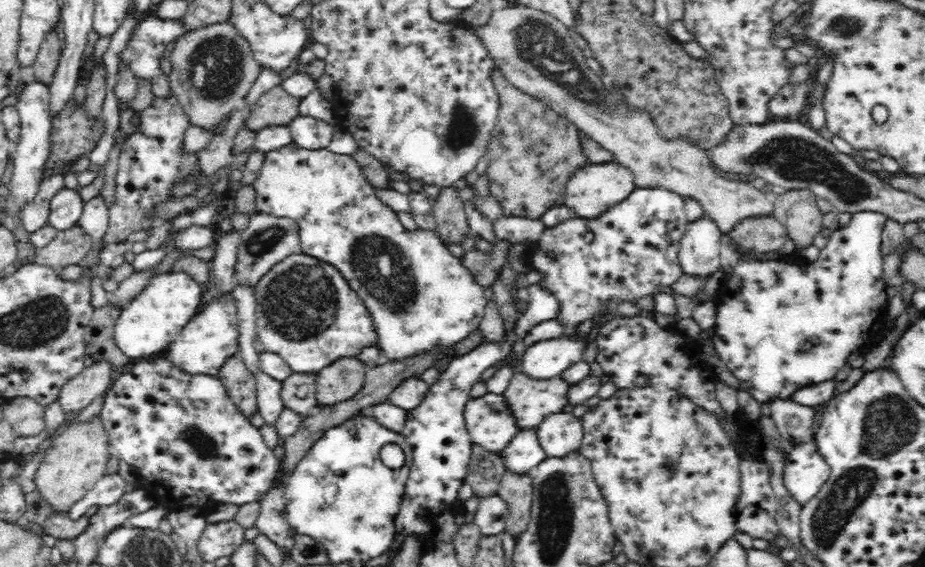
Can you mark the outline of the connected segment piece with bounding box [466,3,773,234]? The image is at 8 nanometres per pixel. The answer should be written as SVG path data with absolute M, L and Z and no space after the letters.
M519 3L507 4L500 9L494 10L491 17L485 22L484 25L476 25L474 27L474 25L470 26L470 24L468 24L466 29L470 30L472 33L476 34L476 36L479 37L481 43L484 45L485 50L488 51L489 58L493 60L496 68L504 74L504 77L513 86L516 86L516 88L528 94L540 97L540 99L544 99L544 101L548 103L548 106L550 106L550 108L554 109L554 111L556 111L560 116L566 117L569 122L574 123L582 132L584 132L585 136L594 139L604 148L608 149L608 151L614 153L615 161L620 163L622 166L629 168L630 172L632 172L636 187L662 188L664 190L674 192L683 198L688 197L692 200L697 200L697 202L701 204L701 207L703 208L706 217L716 222L716 225L724 234L728 234L729 231L734 229L742 220L745 220L746 218L756 216L769 216L773 212L773 203L771 196L768 194L764 194L760 190L756 189L752 182L744 184L743 181L726 179L718 175L718 167L716 167L716 164L712 163L712 159L710 159L710 155L708 155L709 149L704 149L700 147L700 145L692 143L692 141L690 141L690 139L688 138L672 137L670 139L668 137L664 137L664 135L660 133L660 127L658 127L658 123L654 121L654 118L652 118L652 115L650 115L650 113L646 111L646 109L636 109L636 107L632 107L632 105L630 105L630 101L626 99L626 95L624 95L624 92L620 91L620 88L618 88L617 86L606 90L606 85L602 80L602 74L592 72L592 70L590 70L590 68L588 67L588 64L586 64L586 59L587 55L589 55L589 52L586 49L579 48L576 45L576 42L574 42L574 38L570 36L570 30L568 30L568 27L564 26L564 23L558 20L558 18L555 18L552 14L549 14L548 12L543 12L542 10L532 9Z

